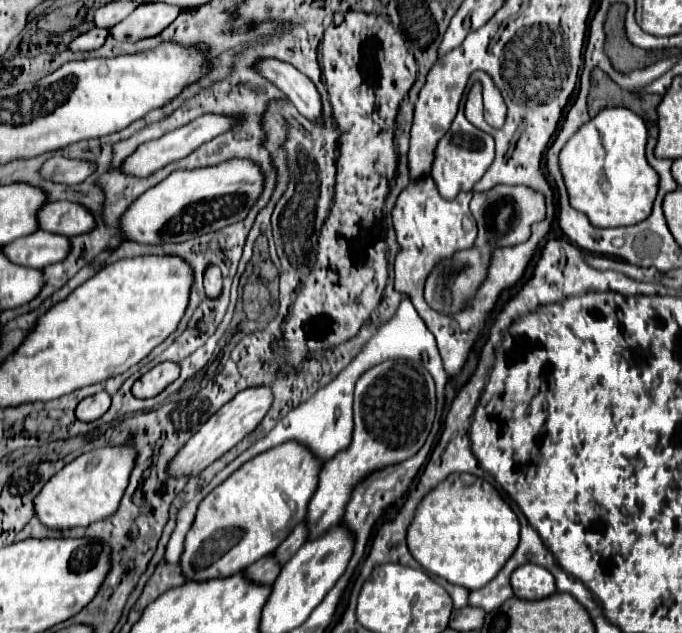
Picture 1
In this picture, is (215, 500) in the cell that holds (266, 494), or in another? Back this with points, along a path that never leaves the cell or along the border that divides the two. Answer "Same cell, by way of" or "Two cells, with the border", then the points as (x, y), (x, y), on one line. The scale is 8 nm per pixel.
Same cell, by way of (239, 495)

